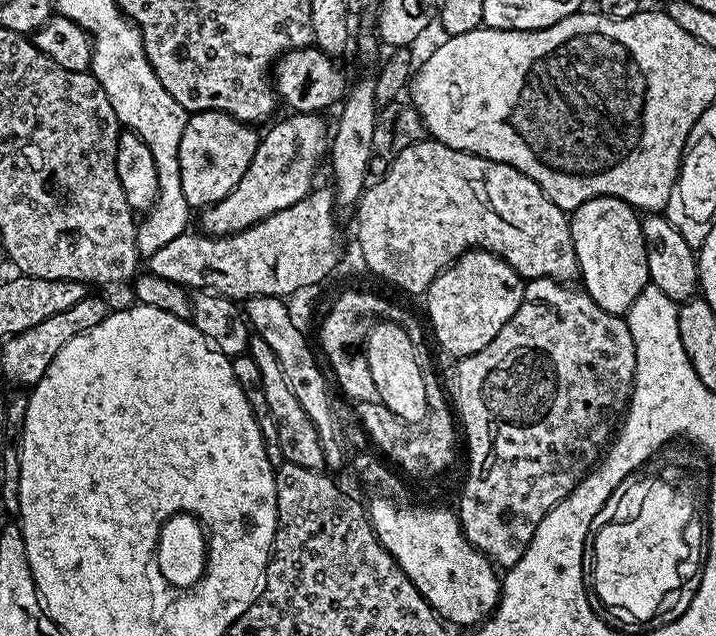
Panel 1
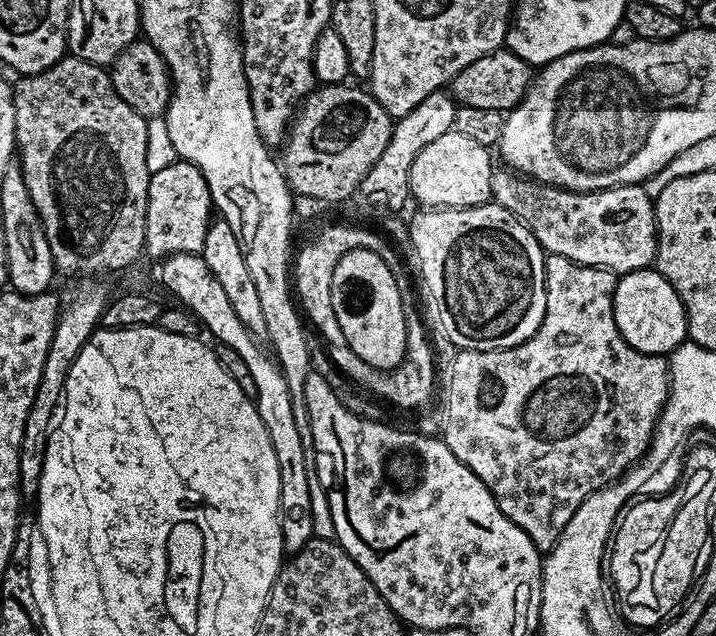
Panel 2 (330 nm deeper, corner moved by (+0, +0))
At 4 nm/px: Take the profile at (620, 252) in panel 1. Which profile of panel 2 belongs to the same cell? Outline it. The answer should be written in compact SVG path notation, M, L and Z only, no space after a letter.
M652 268L625 272L617 279L612 295L612 309L614 322L622 338L626 338L626 342L630 342L634 350L651 356L664 356L671 354L679 344L688 340L686 314L674 286L670 286L661 272Z

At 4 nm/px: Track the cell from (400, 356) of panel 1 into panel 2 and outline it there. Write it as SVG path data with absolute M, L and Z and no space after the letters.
M365 248L350 250L334 266L334 278L330 286L330 302L334 302L334 318L338 318L340 336L343 343L348 345L362 362L370 362L375 368L397 368L402 362L408 347L406 346L406 318L402 310L402 298L398 290L398 282L378 254Z

